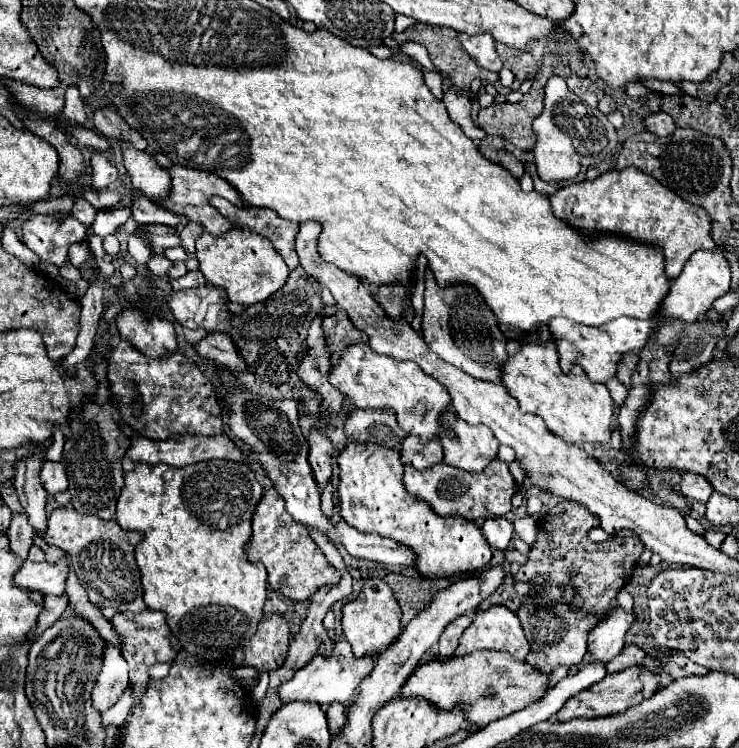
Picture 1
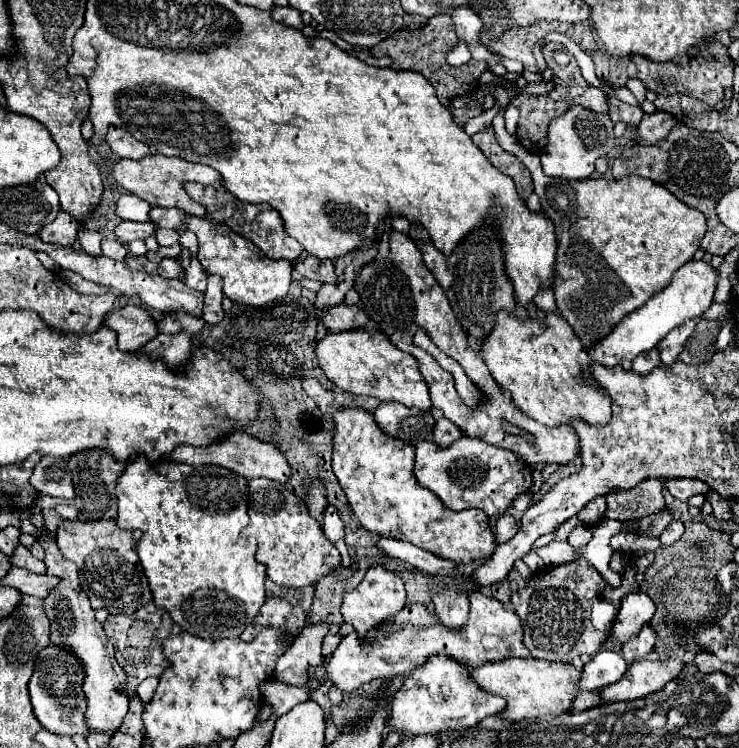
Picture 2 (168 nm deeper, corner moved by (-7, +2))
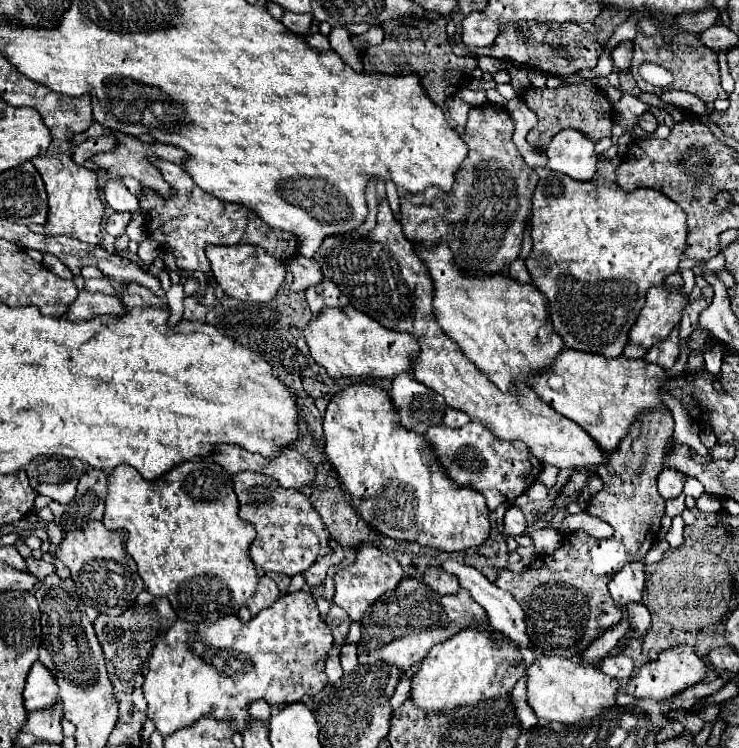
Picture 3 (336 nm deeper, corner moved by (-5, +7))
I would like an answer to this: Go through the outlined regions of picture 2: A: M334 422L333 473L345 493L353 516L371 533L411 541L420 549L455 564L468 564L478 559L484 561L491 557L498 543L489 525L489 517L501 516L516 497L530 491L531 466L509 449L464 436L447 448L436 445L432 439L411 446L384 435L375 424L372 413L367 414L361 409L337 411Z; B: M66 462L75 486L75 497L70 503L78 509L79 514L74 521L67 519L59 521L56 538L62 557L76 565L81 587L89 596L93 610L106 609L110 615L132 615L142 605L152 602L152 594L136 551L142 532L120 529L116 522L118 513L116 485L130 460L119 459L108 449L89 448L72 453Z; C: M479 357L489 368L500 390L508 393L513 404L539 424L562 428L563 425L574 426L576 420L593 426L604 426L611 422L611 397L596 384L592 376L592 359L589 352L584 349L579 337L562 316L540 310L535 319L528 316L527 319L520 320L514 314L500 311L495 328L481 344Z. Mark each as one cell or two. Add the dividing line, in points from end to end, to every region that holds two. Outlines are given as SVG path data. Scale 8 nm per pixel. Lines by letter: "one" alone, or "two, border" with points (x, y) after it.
A: two, border (416, 446), (412, 472), (419, 484), (428, 488), (452, 510), (480, 508), (488, 517)
B: two, border (76, 519), (99, 520), (102, 518), (112, 518), (115, 520)
C: one

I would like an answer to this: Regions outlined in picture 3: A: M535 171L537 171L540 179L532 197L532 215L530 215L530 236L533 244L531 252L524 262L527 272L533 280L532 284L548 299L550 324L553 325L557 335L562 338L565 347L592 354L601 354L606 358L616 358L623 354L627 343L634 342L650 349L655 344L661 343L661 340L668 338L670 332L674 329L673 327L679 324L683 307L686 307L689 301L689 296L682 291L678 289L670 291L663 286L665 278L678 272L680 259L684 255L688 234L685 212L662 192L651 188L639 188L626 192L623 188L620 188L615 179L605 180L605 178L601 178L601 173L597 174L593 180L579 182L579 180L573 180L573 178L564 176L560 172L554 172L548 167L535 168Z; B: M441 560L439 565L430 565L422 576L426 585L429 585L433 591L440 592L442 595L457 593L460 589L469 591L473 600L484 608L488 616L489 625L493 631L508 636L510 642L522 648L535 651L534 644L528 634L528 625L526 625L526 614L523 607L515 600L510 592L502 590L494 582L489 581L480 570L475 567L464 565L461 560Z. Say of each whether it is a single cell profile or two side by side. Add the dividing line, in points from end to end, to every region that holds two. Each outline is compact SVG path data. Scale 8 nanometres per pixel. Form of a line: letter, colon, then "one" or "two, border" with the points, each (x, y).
A: two, border (662, 286), (654, 285), (646, 293), (638, 317), (629, 329), (630, 341)
B: two, border (438, 565), (457, 579), (460, 588)

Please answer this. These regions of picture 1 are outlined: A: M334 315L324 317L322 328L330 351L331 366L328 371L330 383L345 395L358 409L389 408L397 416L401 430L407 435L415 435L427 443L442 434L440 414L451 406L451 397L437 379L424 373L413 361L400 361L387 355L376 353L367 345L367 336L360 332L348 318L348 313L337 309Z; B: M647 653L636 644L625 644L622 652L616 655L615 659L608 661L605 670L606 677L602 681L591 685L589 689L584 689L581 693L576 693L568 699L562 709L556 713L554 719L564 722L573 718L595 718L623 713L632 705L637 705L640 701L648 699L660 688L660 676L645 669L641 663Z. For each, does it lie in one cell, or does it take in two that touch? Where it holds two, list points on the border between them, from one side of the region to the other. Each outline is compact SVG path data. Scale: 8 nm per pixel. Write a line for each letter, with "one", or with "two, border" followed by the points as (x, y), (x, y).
A: two, border (365, 341), (354, 342), (347, 346), (340, 353), (339, 357), (332, 361)
B: two, border (640, 666), (627, 666), (617, 672), (607, 674)

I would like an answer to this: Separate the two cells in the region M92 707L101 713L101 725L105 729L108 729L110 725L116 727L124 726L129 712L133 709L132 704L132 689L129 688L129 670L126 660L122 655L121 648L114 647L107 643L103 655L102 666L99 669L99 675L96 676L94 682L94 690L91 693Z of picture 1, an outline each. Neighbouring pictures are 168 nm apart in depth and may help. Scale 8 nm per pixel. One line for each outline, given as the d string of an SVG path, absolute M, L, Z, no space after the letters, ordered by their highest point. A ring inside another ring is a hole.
M107 643L102 666L91 693L92 707L99 713L104 713L115 706L127 688L129 688L129 670L121 648Z
M127 688L122 697L115 703L115 706L101 713L101 725L104 730L108 729L110 725L115 725L119 728L124 726L129 717L129 712L133 709L132 704L132 689Z

